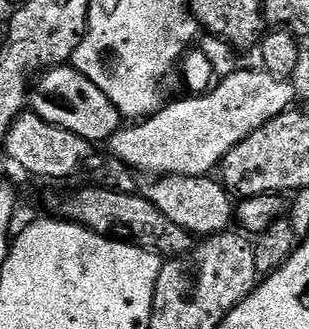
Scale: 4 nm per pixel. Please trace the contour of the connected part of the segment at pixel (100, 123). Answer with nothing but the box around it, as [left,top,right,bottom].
[28,65,122,143]

